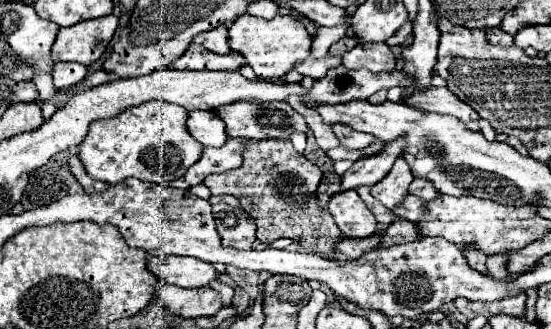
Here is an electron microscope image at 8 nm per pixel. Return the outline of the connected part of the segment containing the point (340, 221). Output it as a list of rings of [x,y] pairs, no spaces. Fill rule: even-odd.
[[[344,190],[330,196],[328,210],[346,238],[366,238],[378,228],[374,214],[360,200],[356,190]]]

